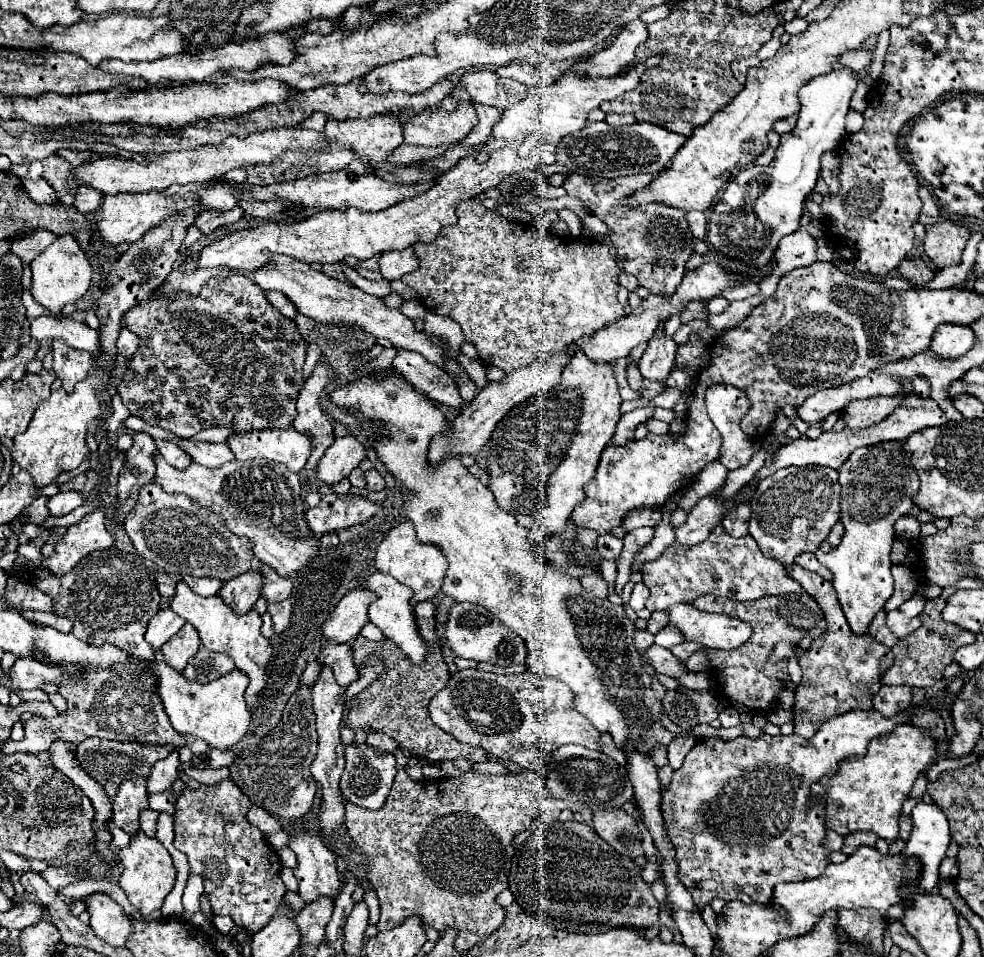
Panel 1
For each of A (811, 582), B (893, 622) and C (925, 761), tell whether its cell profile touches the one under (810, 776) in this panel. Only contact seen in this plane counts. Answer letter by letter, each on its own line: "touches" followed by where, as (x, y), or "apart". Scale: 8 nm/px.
A: touches (827, 719)
B: apart
C: touches (838, 768)

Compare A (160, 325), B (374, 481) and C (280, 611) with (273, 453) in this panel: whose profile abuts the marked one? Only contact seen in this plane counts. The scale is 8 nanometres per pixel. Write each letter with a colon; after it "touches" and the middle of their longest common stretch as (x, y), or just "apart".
A: touches (262, 429)
B: apart
C: apart

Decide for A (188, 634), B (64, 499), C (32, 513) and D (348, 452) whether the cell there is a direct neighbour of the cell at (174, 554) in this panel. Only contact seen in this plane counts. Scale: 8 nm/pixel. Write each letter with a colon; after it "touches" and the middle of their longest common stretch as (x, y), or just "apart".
A: apart
B: apart
C: apart
D: apart

